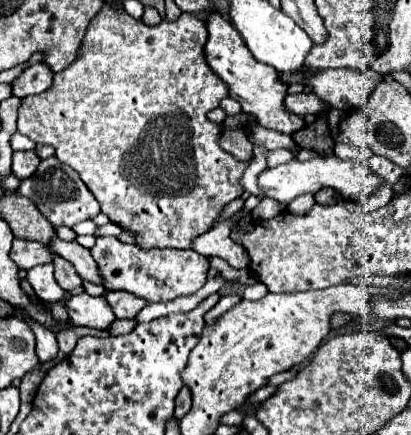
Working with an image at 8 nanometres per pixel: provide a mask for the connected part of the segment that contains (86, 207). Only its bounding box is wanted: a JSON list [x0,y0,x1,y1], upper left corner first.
[17,156,99,226]

